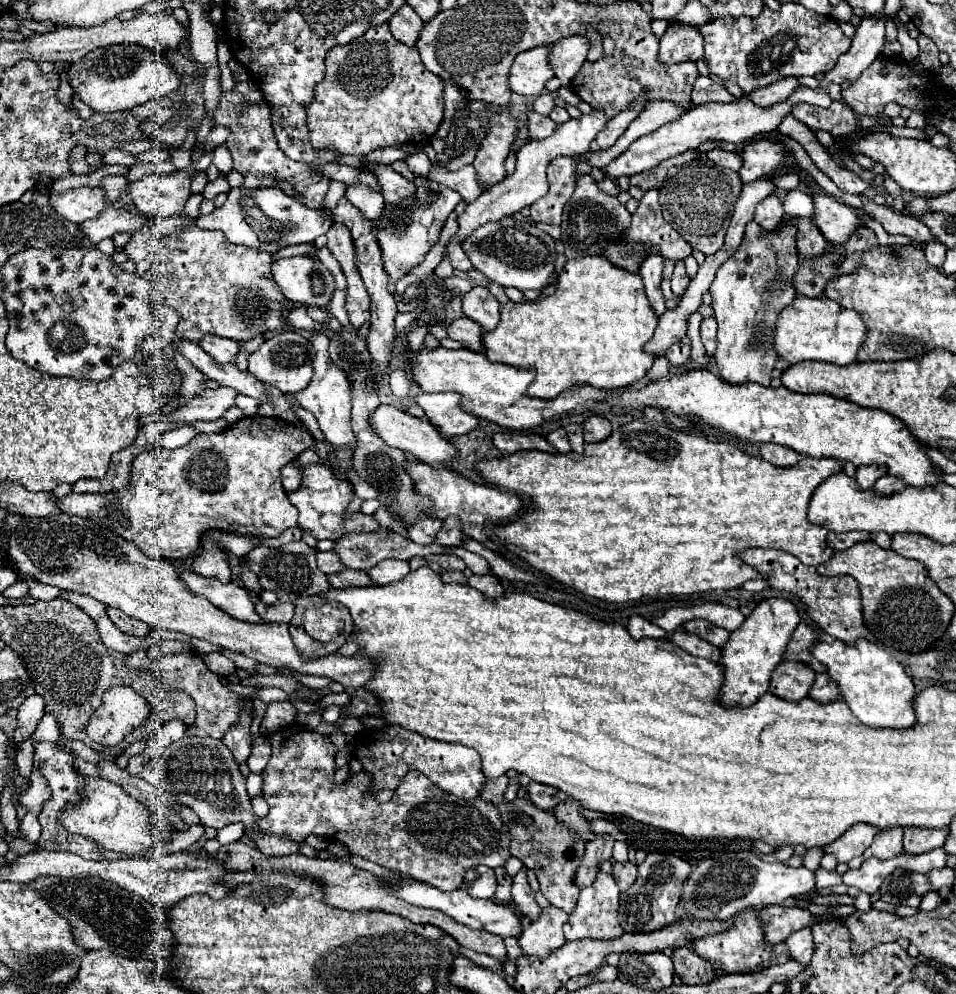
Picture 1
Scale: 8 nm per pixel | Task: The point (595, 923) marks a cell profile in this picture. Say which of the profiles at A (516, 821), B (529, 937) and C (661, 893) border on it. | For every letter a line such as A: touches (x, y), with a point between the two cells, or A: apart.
A: touches (576, 903)
B: touches (563, 929)
C: touches (617, 913)

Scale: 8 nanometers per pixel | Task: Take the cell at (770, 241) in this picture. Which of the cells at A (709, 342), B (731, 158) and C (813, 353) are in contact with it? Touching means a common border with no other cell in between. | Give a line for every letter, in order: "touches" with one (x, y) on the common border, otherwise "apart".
A: touches (716, 334)
B: apart
C: touches (774, 326)

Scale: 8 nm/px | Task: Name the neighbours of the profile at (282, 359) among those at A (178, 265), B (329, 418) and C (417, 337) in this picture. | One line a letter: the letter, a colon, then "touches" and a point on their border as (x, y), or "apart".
A: touches (276, 332)
B: touches (311, 364)
C: apart

